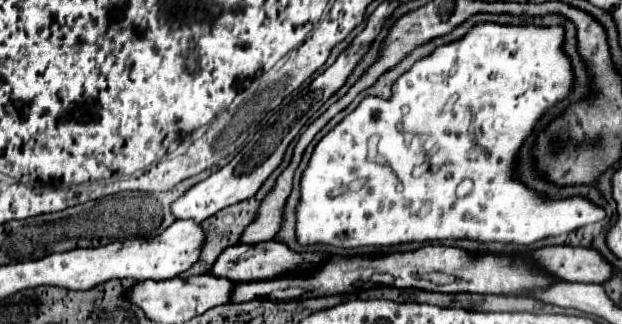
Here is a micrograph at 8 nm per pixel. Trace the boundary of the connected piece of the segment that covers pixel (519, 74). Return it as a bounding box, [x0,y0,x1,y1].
[296,25,604,249]

